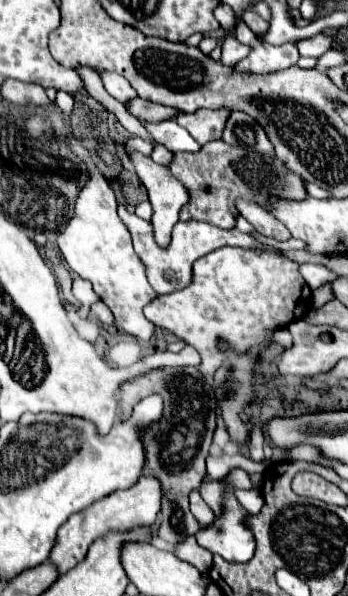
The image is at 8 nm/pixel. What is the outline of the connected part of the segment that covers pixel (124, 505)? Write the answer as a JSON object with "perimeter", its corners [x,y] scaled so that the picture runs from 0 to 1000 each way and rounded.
{"perimeter":[[[411,795],[399,802],[394,812],[382,812],[365,822],[330,822],[319,829],[307,829],[307,836],[284,836],[279,842],[267,842],[261,849],[250,849],[244,856],[210,862],[175,886],[164,896],[164,913],[147,923],[141,943],[152,943],[175,963],[187,963],[198,953],[221,950],[227,940],[239,940],[250,933],[256,916],[273,909],[279,899],[296,899],[319,889],[376,889],[388,883],[434,883],[445,879],[445,869],[463,856],[463,836],[468,836],[468,822],[463,822],[463,809],[434,799],[434,795]]]}

